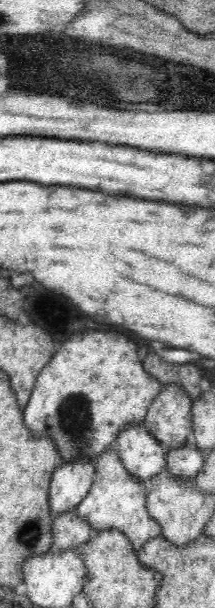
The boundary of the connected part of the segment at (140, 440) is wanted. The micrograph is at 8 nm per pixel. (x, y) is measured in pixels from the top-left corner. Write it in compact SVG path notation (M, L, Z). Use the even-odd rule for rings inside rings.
M133 423L118 433L115 450L125 470L145 485L166 469L164 447L140 423Z

